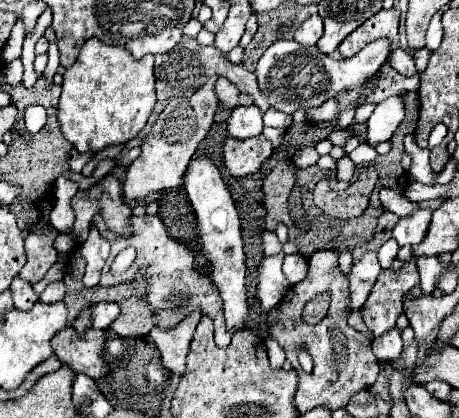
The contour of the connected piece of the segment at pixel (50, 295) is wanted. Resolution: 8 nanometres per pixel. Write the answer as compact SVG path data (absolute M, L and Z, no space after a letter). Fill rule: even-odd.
M59 280L59 282L47 284L47 288L45 288L43 294L39 296L39 300L41 300L41 302L47 302L47 304L53 304L53 302L63 300L63 296L65 296L65 284Z

